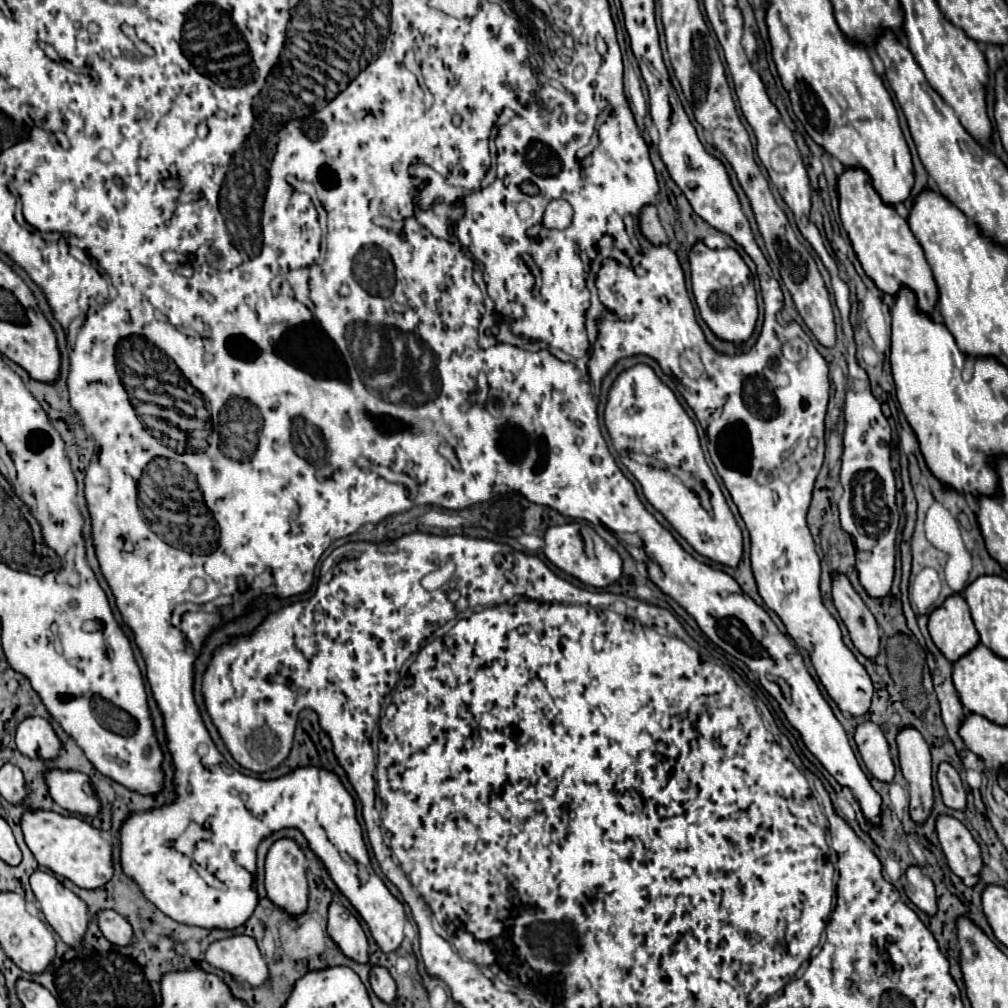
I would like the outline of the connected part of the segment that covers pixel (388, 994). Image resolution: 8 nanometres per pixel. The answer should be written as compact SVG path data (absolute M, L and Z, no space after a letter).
M372 968L370 986L382 1002L392 1004L396 1000L396 982L392 980L392 976L388 974L386 968Z

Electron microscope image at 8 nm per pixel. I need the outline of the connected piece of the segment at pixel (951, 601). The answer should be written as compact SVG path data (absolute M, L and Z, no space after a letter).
M960 594L948 596L942 606L930 612L928 630L934 644L950 662L956 662L980 642L968 604Z

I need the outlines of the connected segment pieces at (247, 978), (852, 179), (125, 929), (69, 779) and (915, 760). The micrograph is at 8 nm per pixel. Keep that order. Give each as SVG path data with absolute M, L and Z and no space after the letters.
M234 936L210 944L206 960L210 966L220 968L250 988L260 988L270 978L256 940L250 936Z
M846 168L838 176L838 208L854 252L864 272L874 280L874 284L890 296L894 296L902 286L908 286L916 294L918 308L922 312L932 314L932 308L938 300L938 290L930 264L926 262L924 250L920 248L920 242L912 234L908 222L898 216L896 208L892 204L882 202L866 170Z
M114 910L98 912L98 926L102 934L116 946L130 946L134 940L134 930L130 922Z
M50 770L46 774L48 792L58 806L80 816L98 816L102 804L90 784L90 778L82 772Z
M914 728L902 730L896 740L900 750L900 768L910 784L910 816L916 824L924 826L934 806L930 748L926 746L922 734Z

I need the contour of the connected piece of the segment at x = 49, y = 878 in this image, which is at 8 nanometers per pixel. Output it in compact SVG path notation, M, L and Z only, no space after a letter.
M34 872L30 876L32 892L46 916L46 922L70 948L82 948L88 930L90 912L84 900L64 888L52 874Z

